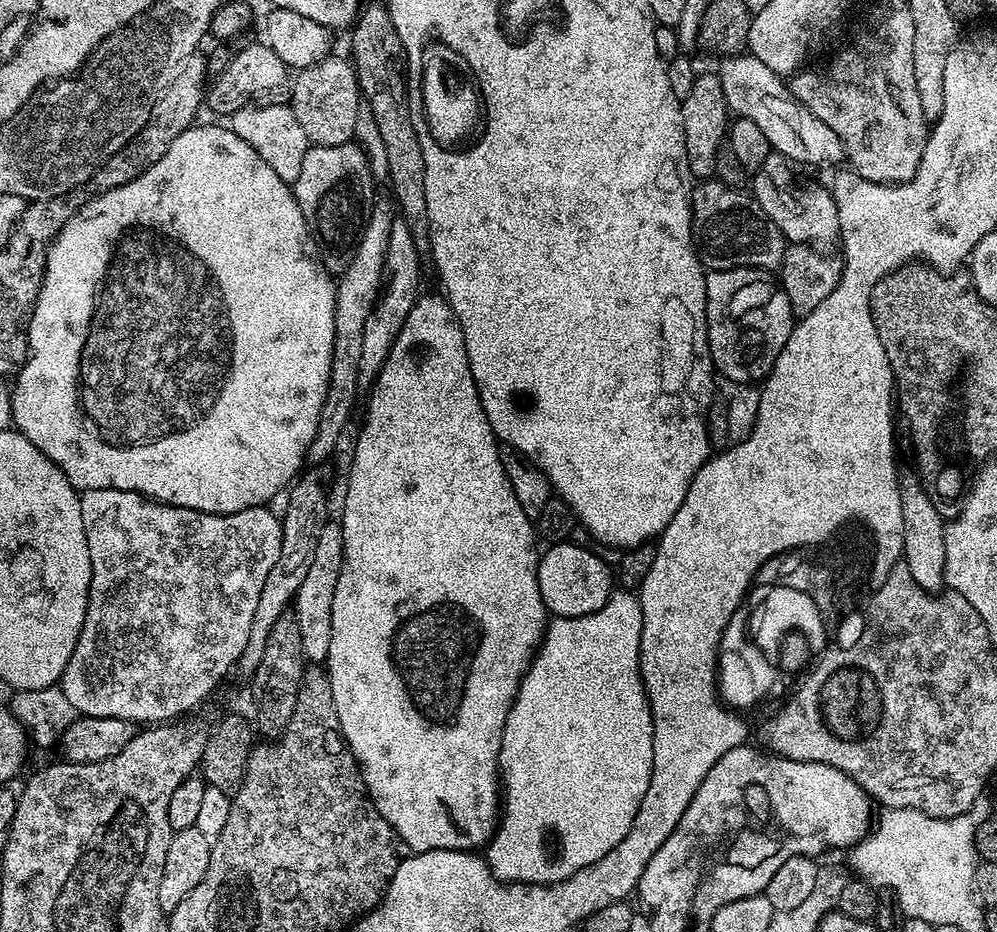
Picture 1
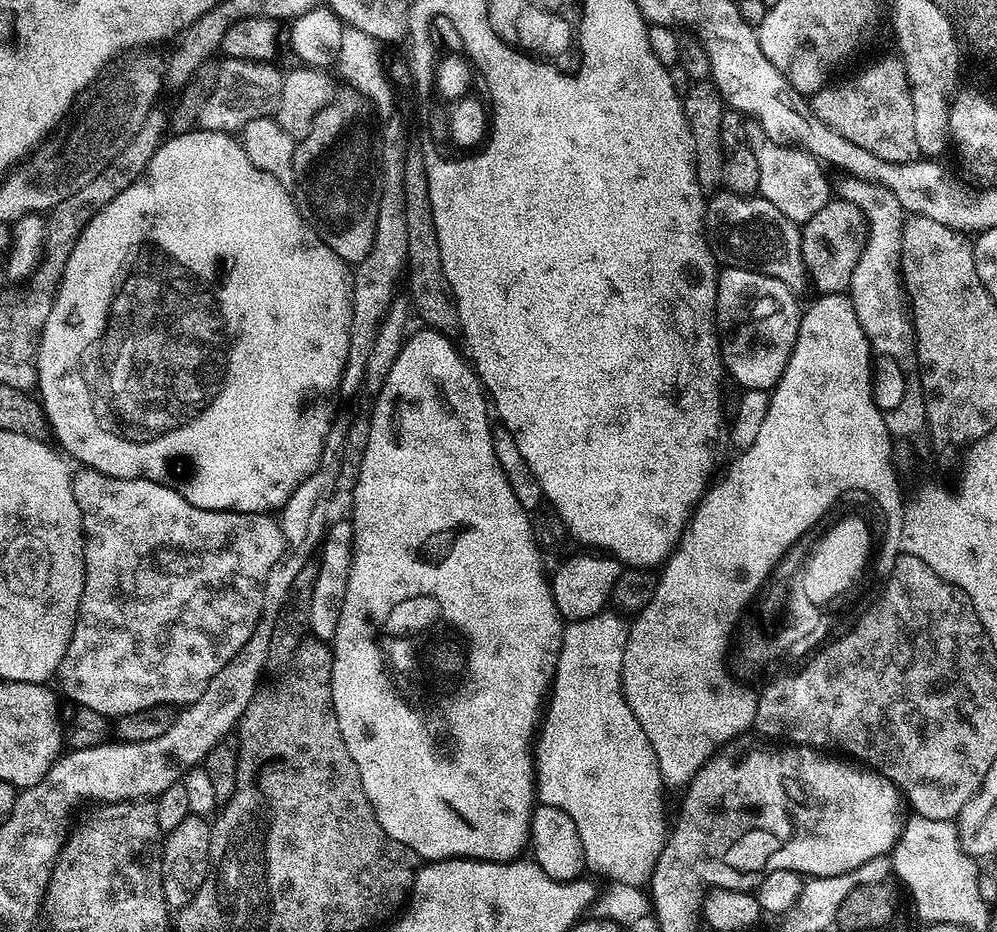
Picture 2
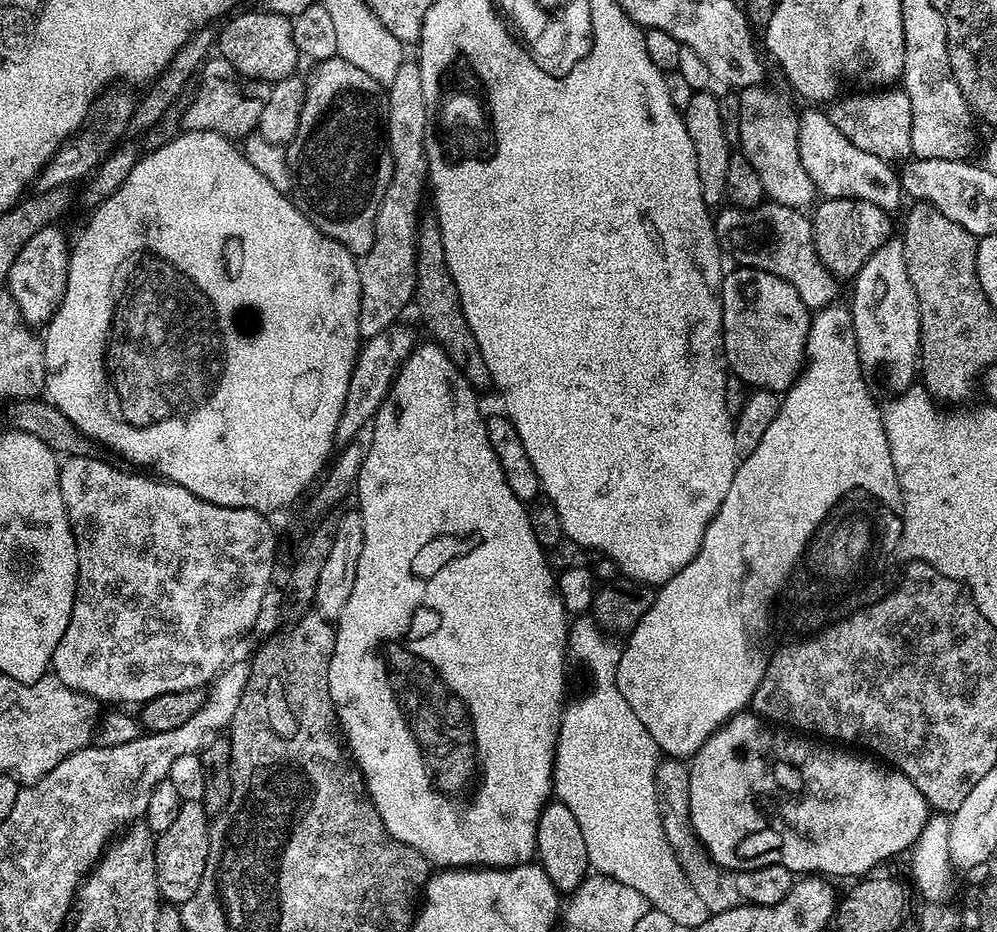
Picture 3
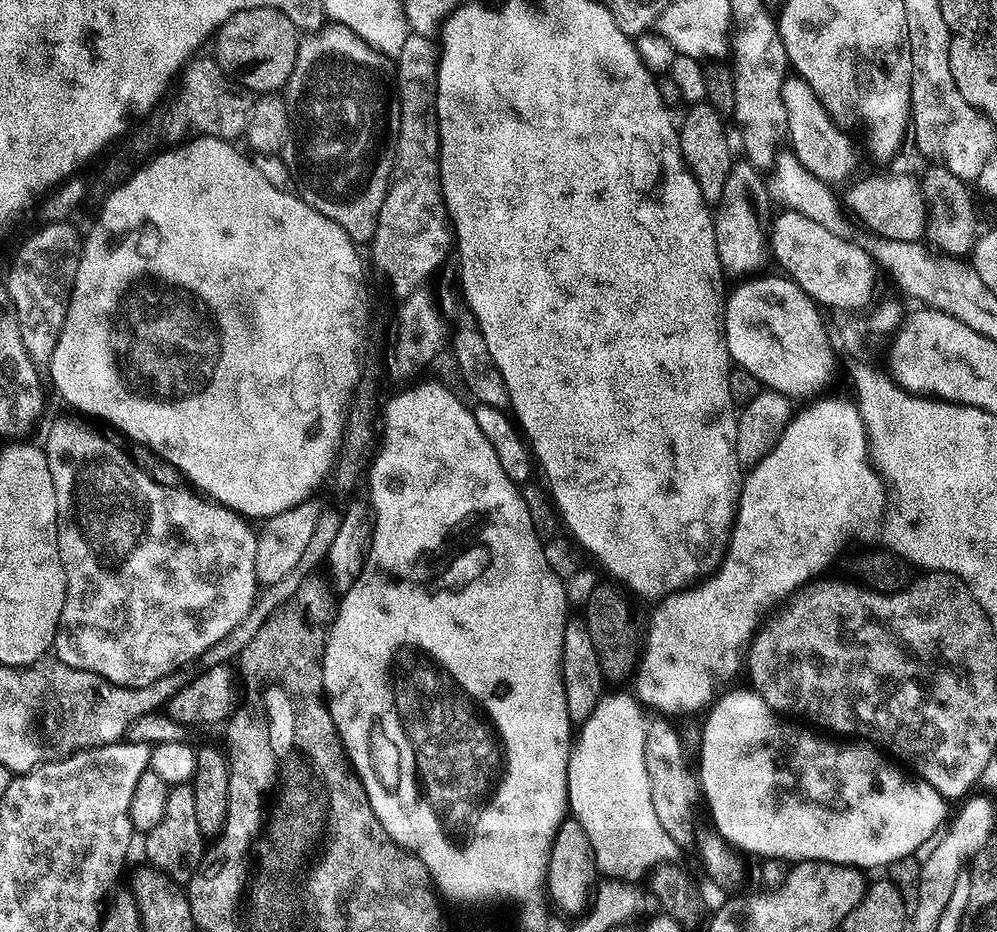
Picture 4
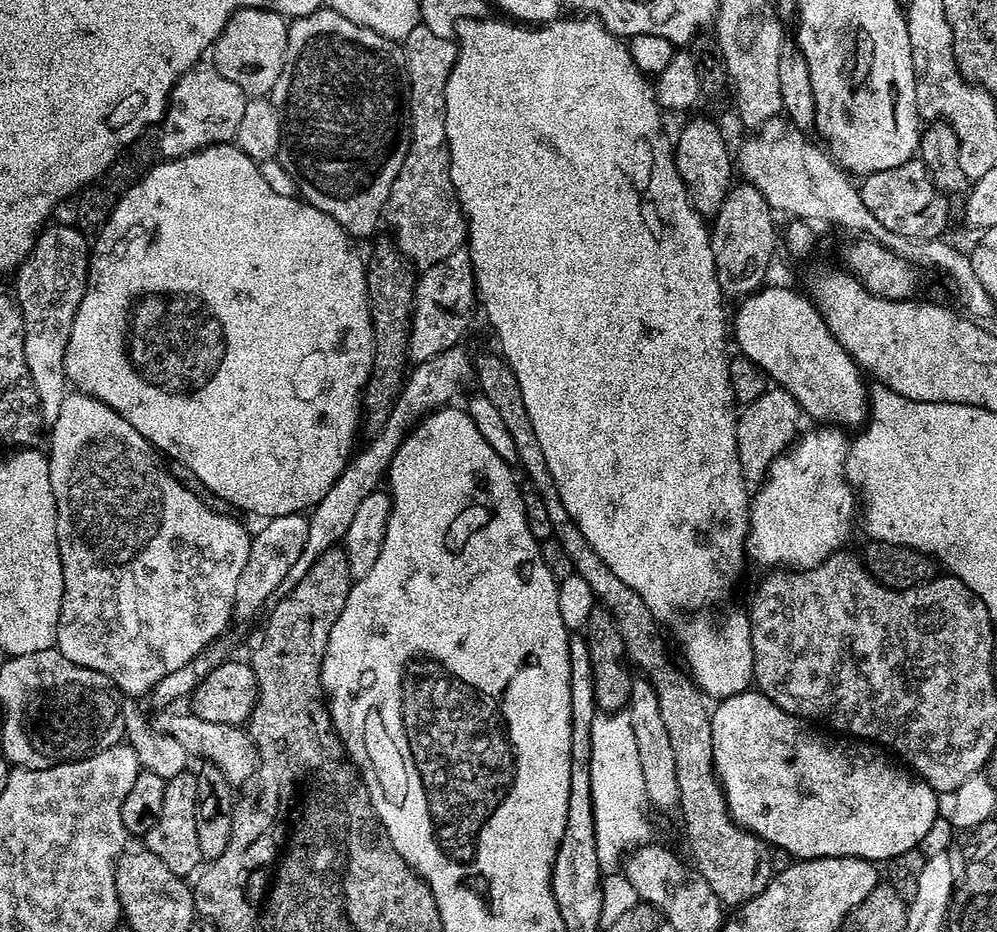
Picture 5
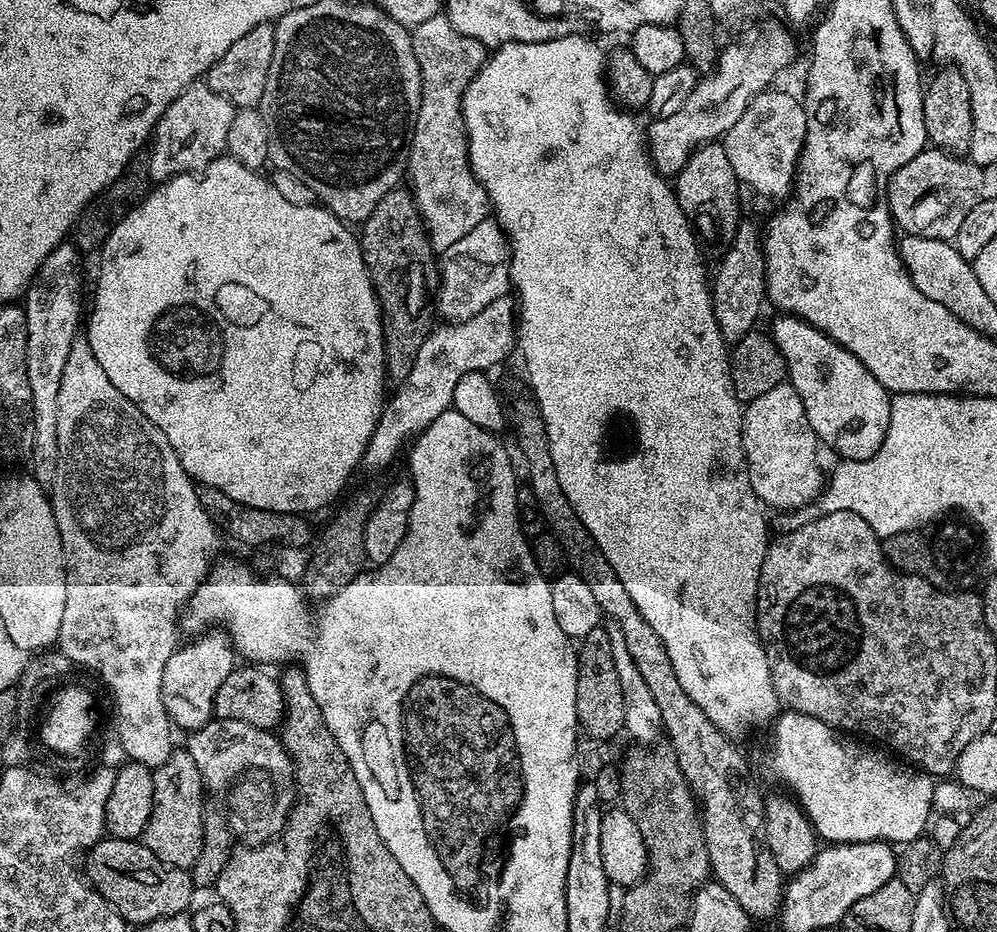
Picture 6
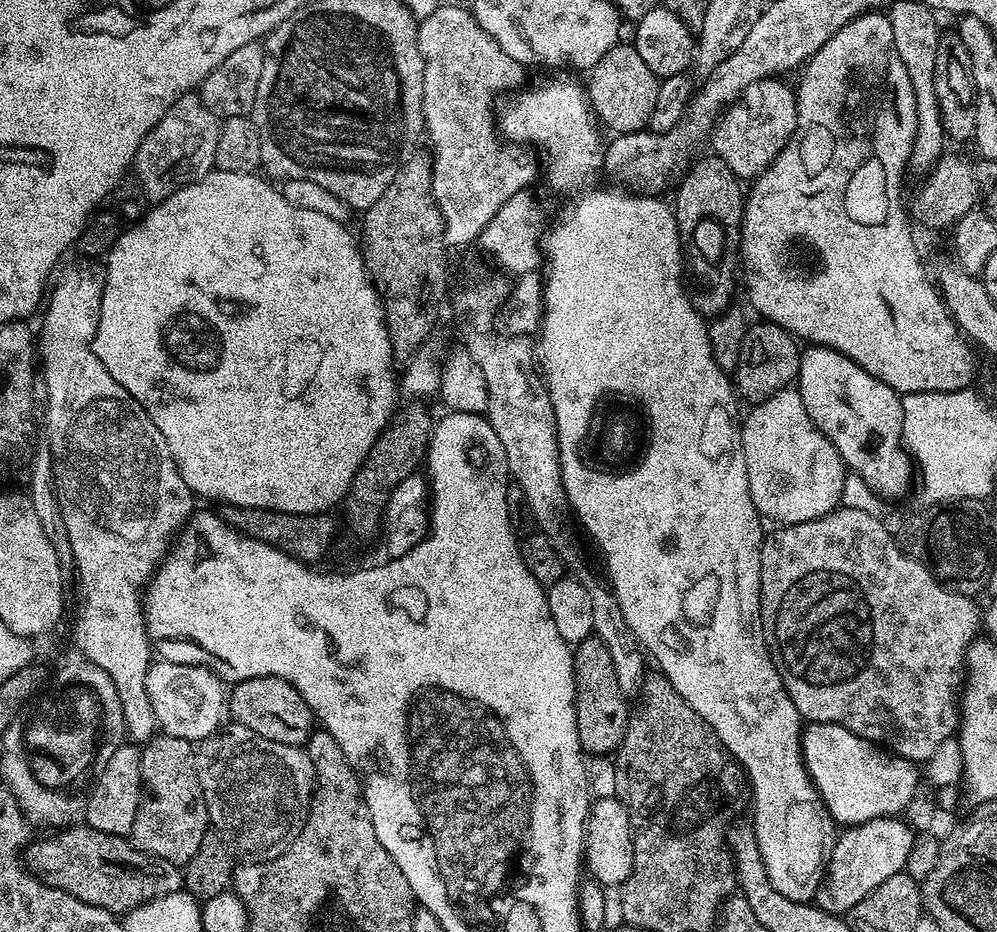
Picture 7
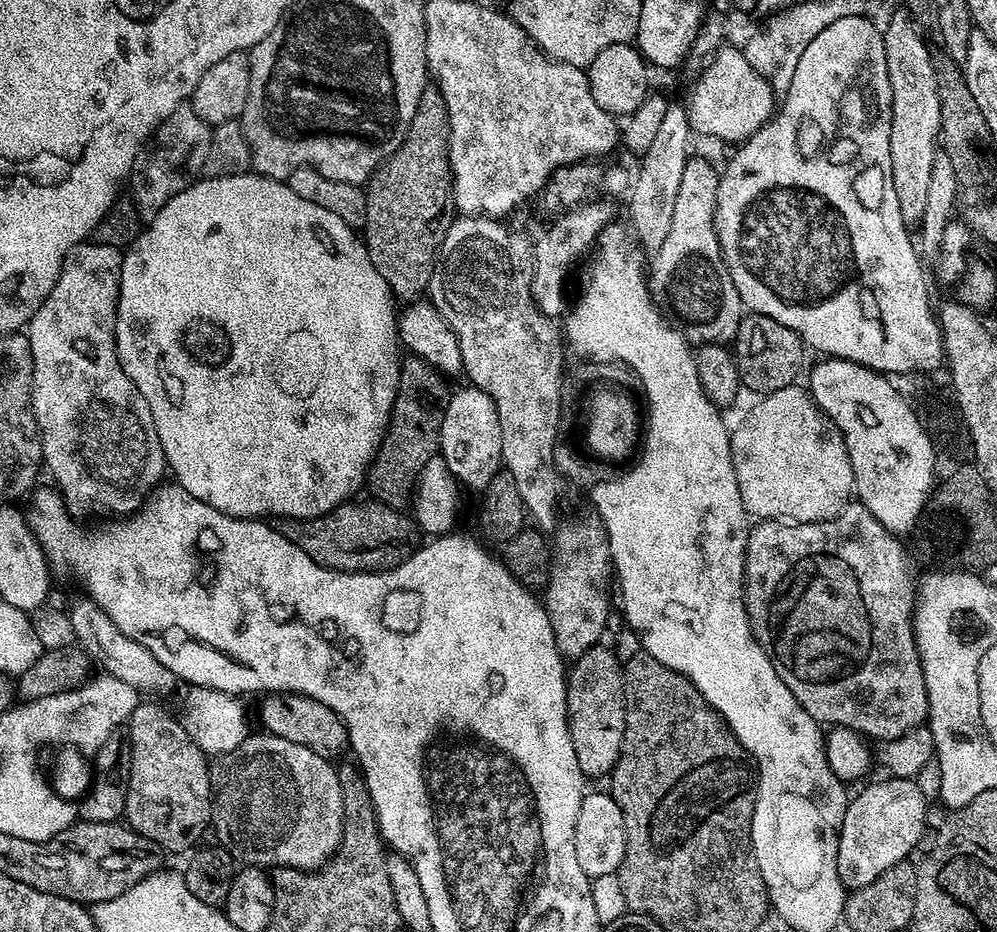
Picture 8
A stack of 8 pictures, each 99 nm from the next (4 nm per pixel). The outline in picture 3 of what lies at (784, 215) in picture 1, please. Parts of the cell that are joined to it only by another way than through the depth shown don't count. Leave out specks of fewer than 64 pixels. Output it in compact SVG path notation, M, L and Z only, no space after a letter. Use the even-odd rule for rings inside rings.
M764 86L745 88L739 93L739 98L740 142L738 148L758 174L763 195L774 204L790 206L797 210L811 209L818 193L814 182L810 180L810 174L806 174L806 166L802 166L802 158L798 154L796 120L793 117L784 116L779 102L764 89Z

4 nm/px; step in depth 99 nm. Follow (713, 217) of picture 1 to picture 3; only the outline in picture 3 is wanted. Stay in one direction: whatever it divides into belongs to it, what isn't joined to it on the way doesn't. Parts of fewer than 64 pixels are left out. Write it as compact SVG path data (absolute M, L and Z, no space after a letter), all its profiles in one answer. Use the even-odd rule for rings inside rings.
M771 202L745 212L740 208L723 208L714 216L716 239L720 241L721 249L737 260L737 265L758 268L782 278L794 286L798 298L802 298L809 310L827 308L835 301L832 299L836 296L837 277L818 258L812 222L803 211Z

